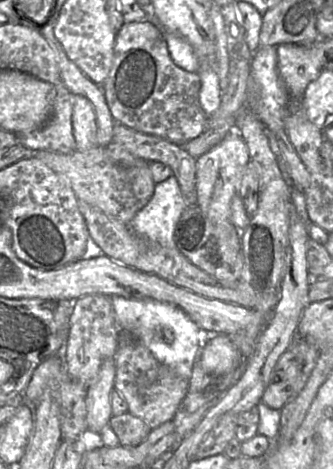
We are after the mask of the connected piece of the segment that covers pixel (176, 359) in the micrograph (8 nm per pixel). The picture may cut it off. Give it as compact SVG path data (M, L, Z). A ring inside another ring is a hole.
M117 295L110 298L120 329L132 333L160 363L189 380L200 352L198 325L182 309L170 303L150 298L127 299Z

